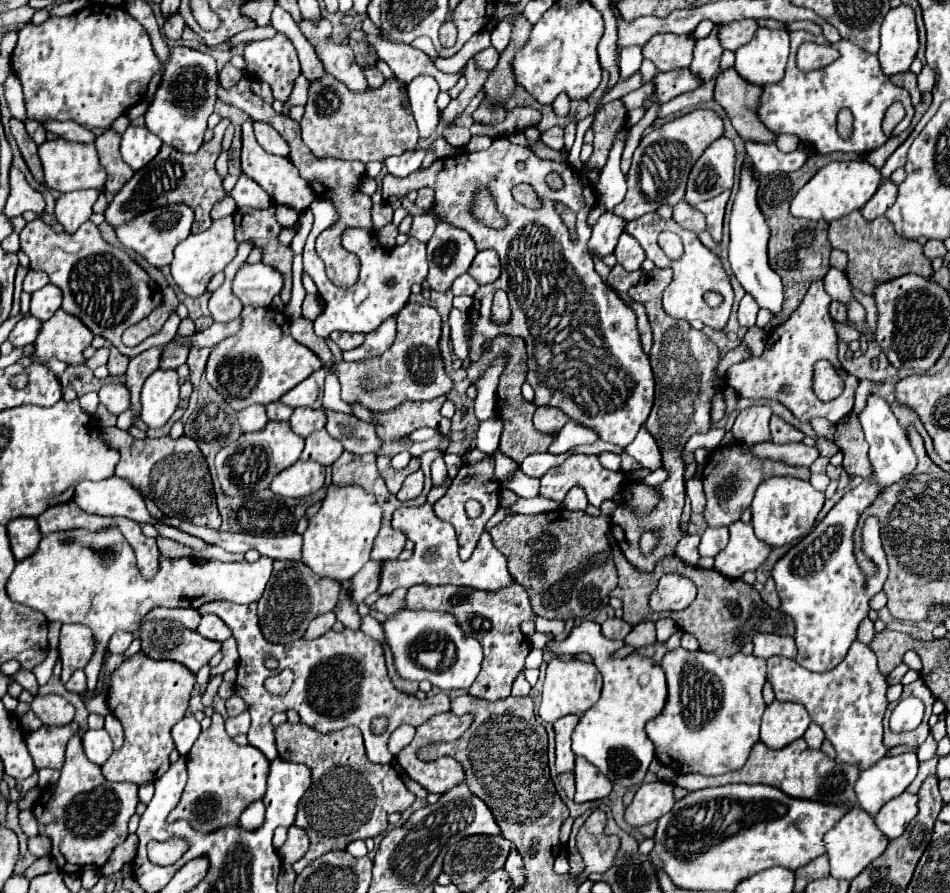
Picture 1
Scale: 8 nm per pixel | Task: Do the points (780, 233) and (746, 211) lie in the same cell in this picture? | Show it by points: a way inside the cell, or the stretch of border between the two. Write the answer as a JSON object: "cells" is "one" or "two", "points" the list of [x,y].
{"cells":"two","points":[[757,175],[758,206],[770,229],[770,239],[768,242],[769,265],[781,277],[784,285],[784,304],[782,304],[782,309],[777,313]]}

